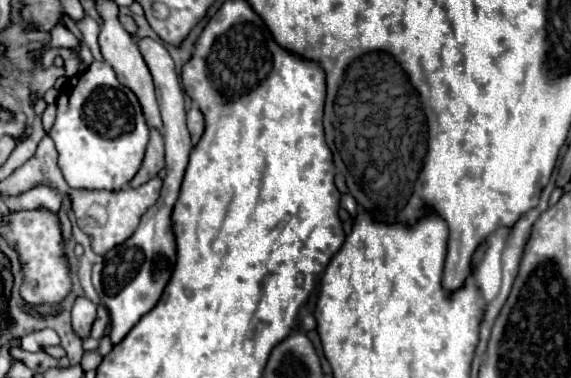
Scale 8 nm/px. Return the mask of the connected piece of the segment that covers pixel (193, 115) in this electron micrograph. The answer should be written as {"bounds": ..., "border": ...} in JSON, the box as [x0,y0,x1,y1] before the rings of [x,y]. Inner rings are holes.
{"bounds":[186,105,204,145],"border":[[[192,105],[192,109],[186,115],[186,121],[188,121],[188,131],[192,135],[192,143],[196,145],[198,139],[202,137],[202,133],[204,133],[204,117],[202,117],[198,105]]]}

